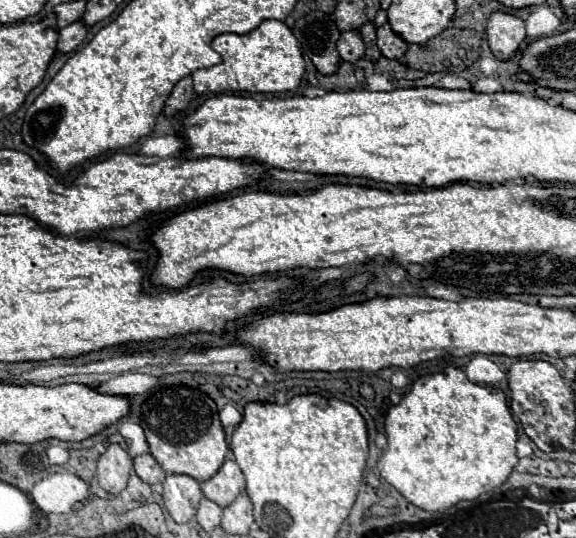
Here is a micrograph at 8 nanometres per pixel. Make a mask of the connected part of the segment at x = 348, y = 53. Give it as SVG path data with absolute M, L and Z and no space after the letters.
M359 31L341 33L341 37L337 41L337 51L339 51L343 61L349 61L349 63L359 61L363 57L363 53L365 53L365 45L361 41Z

